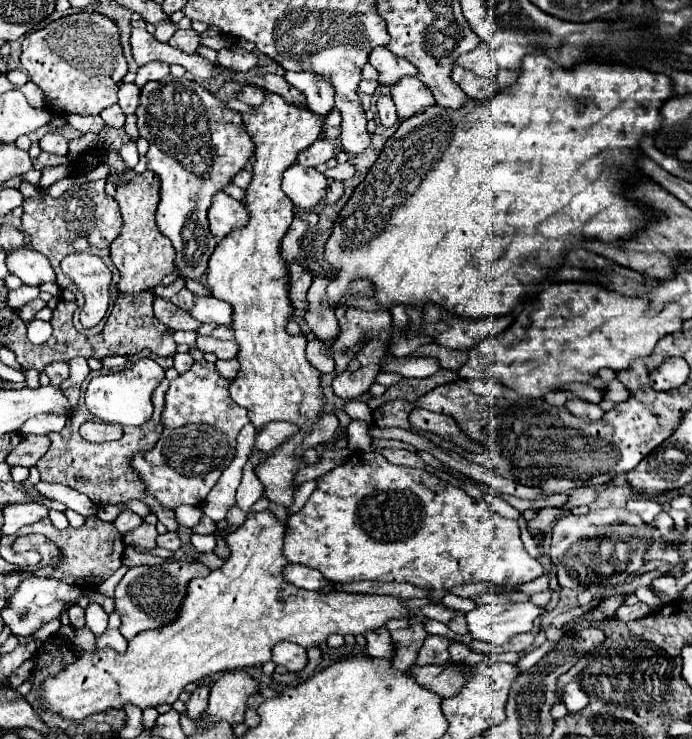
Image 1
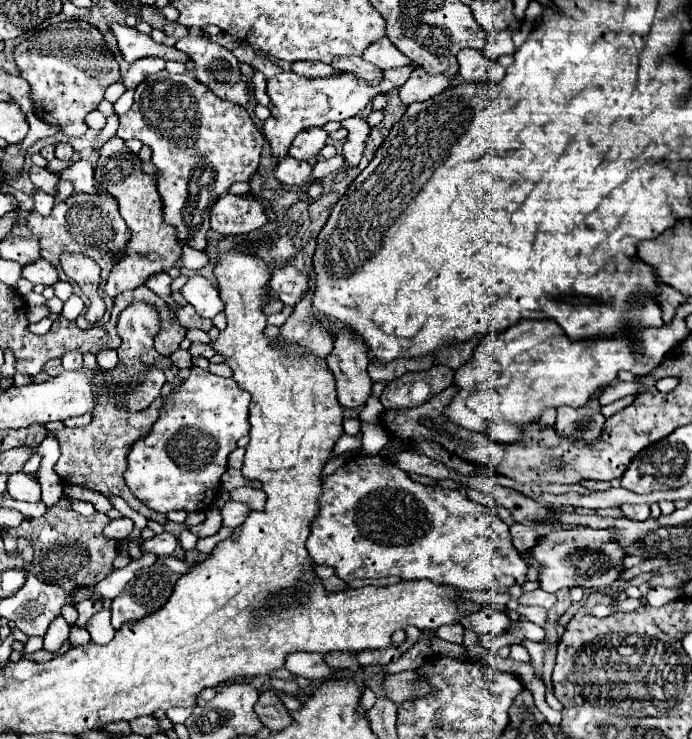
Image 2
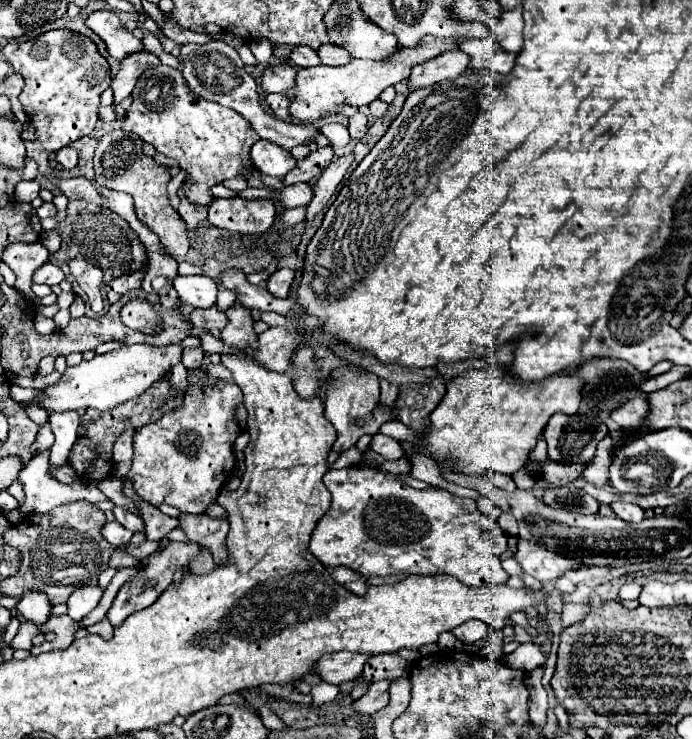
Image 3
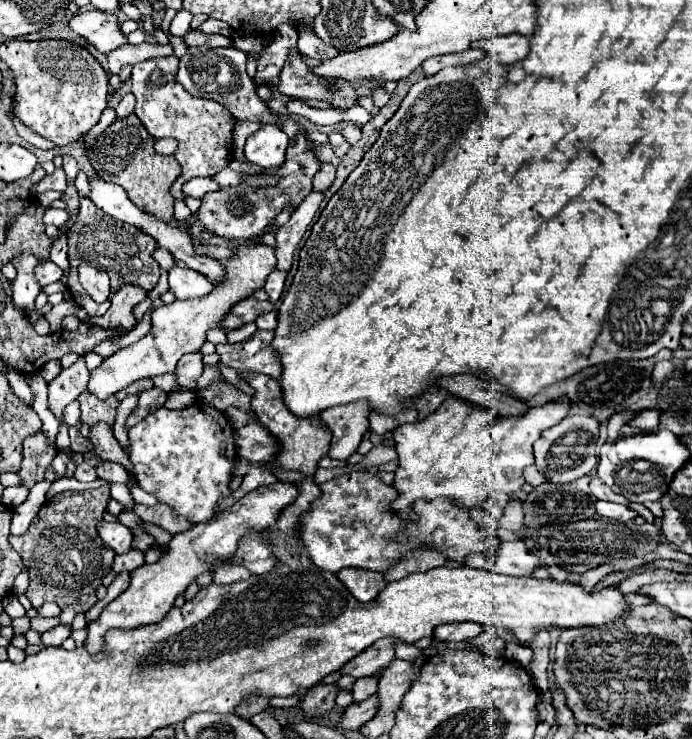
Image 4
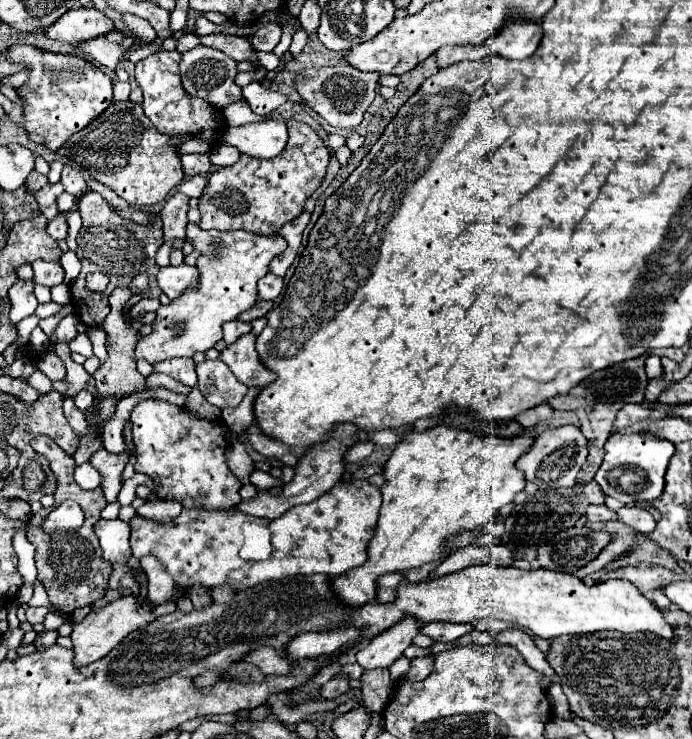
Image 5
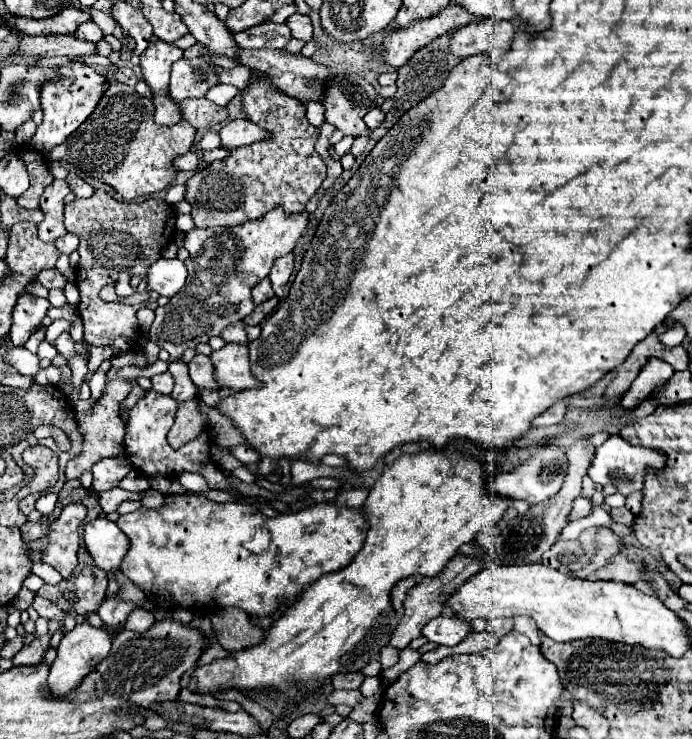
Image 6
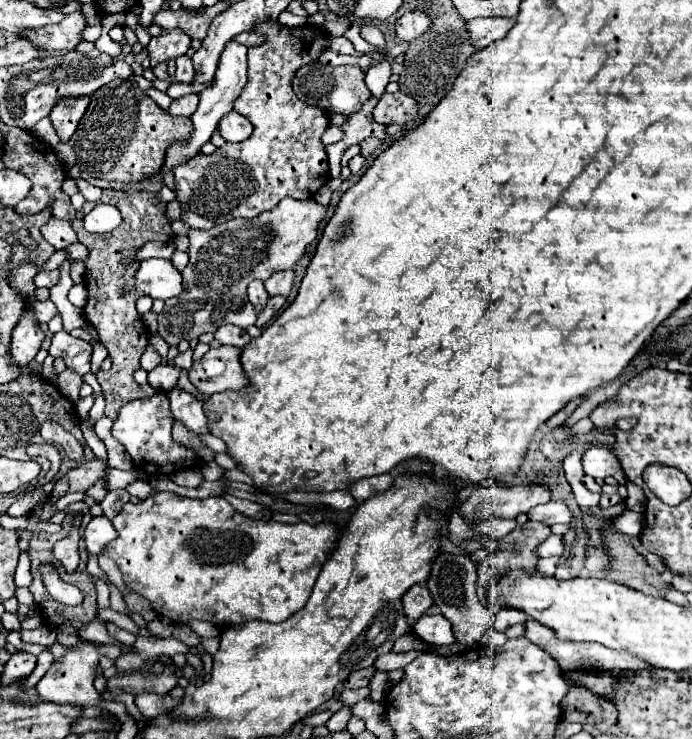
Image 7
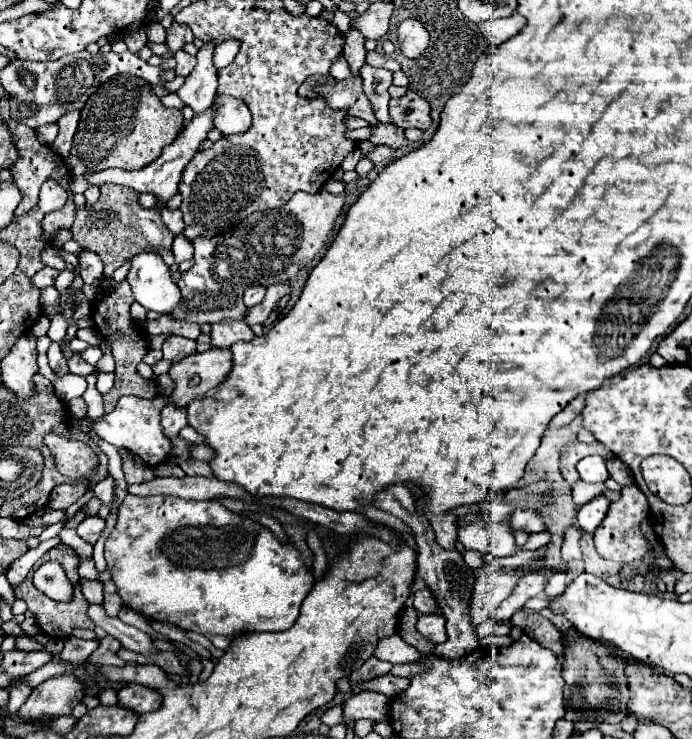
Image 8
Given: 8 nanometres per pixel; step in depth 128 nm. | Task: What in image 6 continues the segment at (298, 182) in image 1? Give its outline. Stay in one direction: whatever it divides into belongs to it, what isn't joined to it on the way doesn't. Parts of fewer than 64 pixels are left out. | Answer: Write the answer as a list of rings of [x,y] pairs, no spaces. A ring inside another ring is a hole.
[[[238,118],[238,120],[226,120],[220,128],[220,136],[222,136],[222,146],[232,150],[264,140],[268,134],[256,124],[252,124],[248,118]]]

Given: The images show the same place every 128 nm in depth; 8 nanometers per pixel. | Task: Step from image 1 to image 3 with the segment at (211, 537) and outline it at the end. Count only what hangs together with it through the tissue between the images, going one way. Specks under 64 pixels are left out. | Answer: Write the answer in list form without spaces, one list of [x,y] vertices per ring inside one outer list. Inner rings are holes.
[[[122,476],[122,494],[124,494],[126,498],[130,498],[132,504],[138,508],[138,514],[140,514],[140,518],[142,518],[144,524],[146,524],[144,532],[146,532],[146,538],[148,538],[148,540],[162,542],[170,530],[178,528],[178,520],[176,520],[176,518],[170,518],[170,516],[162,514],[162,512],[156,510],[152,504],[144,502],[144,500],[132,490],[132,482],[128,480],[128,476]]]

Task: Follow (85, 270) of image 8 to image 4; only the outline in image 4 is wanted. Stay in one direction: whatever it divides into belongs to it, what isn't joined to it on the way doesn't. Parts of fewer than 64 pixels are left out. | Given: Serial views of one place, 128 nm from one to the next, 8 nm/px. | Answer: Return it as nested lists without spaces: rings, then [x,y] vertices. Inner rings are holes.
[[[50,208],[50,210],[44,214],[44,222],[46,222],[46,224],[52,224],[52,226],[56,226],[56,228],[64,226],[66,220],[68,220],[68,212],[66,212],[66,210],[54,210],[54,208]]]

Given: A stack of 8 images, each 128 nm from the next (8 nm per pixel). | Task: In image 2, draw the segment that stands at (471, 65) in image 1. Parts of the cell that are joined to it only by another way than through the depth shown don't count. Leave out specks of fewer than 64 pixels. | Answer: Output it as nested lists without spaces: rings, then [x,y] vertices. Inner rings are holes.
[[[504,28],[496,34],[490,34],[488,44],[484,46],[484,54],[488,54],[492,60],[498,60],[504,54],[514,54],[512,34],[514,34],[514,28]]]

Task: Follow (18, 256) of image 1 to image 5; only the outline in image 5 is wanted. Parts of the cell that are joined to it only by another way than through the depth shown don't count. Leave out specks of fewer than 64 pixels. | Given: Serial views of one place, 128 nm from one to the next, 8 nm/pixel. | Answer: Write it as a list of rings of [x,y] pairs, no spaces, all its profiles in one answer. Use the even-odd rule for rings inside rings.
[[[36,260],[36,262],[32,264],[32,268],[34,268],[34,282],[36,282],[36,284],[42,284],[42,286],[52,288],[52,286],[62,284],[62,280],[64,280],[64,270],[62,270],[62,266],[56,264],[56,262]]]

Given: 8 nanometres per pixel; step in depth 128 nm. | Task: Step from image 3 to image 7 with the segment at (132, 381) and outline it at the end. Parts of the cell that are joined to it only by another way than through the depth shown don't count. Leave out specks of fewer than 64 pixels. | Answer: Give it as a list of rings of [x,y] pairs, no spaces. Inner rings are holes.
[[[284,198],[274,210],[268,210],[254,220],[236,218],[210,230],[190,230],[190,262],[182,272],[182,292],[164,302],[164,310],[158,314],[158,334],[170,346],[176,346],[180,340],[192,340],[204,332],[216,332],[216,328],[222,324],[234,324],[240,328],[254,324],[256,320],[252,320],[252,304],[246,296],[248,284],[252,280],[268,280],[274,272],[294,268],[294,264],[306,254],[306,248],[318,240],[318,228],[324,222],[326,212],[328,208],[318,204],[314,198]]]

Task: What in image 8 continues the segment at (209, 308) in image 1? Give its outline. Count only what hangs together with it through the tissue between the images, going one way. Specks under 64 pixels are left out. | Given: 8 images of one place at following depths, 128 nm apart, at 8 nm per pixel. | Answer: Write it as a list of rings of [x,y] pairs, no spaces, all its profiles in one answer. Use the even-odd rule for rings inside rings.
[[[138,254],[130,260],[126,276],[136,302],[146,310],[168,314],[180,304],[180,288],[170,278],[170,268],[158,254]]]

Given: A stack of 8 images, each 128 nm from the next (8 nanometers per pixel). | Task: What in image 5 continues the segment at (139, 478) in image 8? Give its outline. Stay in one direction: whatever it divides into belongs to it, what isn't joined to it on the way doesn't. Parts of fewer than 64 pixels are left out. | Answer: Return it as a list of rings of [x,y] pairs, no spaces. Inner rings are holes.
[[[148,500],[144,506],[136,510],[140,516],[150,520],[172,520],[182,512],[182,504],[176,500]]]

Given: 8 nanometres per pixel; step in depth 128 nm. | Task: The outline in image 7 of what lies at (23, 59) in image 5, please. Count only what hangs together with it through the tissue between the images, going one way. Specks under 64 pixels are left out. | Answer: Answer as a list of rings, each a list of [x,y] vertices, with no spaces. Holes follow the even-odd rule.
[[[72,98],[72,100],[60,100],[60,104],[52,108],[50,120],[62,142],[68,142],[70,136],[76,132],[76,126],[84,116],[86,106],[88,106],[88,98]]]

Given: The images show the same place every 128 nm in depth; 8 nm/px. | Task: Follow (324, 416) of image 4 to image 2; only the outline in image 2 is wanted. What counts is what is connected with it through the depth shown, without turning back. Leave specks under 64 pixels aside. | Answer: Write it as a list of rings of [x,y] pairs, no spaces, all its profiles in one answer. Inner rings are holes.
[[[340,332],[332,354],[326,358],[338,384],[338,402],[344,408],[364,406],[372,394],[372,380],[368,376],[368,346],[352,332]]]

